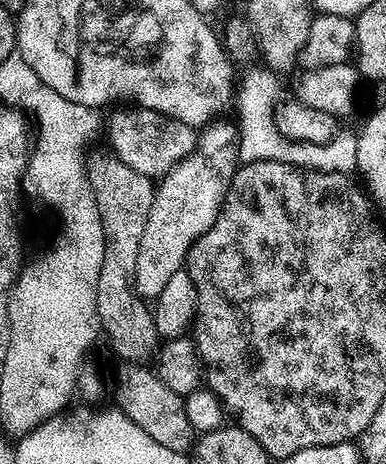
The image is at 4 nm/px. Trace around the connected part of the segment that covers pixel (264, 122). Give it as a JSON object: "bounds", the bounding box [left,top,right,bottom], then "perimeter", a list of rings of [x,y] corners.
{"bounds":[235,68,357,175],"perimeter":[[[249,68],[244,71],[243,76],[248,78],[249,82],[241,78],[240,83],[245,85],[245,98],[235,98],[235,118],[239,122],[245,118],[245,146],[236,143],[235,154],[242,163],[246,162],[290,162],[293,166],[302,168],[312,168],[314,170],[332,170],[334,174],[352,175],[357,168],[357,134],[354,131],[338,129],[330,142],[320,146],[319,144],[311,144],[310,142],[295,142],[291,138],[285,137],[279,132],[277,127],[276,109],[279,105],[279,97],[277,98],[277,78],[278,75],[269,68],[260,68],[261,70],[253,70],[257,68]]]}

